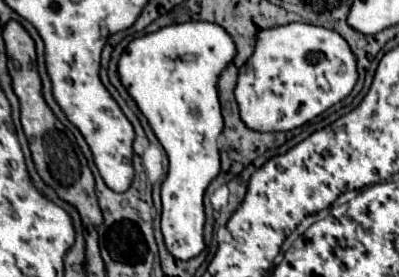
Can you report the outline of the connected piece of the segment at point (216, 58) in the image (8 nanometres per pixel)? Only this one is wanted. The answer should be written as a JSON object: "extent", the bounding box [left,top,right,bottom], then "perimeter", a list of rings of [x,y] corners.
{"extent":[119,21,235,261],"perimeter":[[[189,21],[133,39],[119,59],[121,83],[149,119],[169,157],[169,173],[161,185],[161,231],[169,253],[183,261],[197,257],[205,249],[203,195],[221,171],[217,139],[223,131],[223,115],[217,83],[235,55],[235,41],[221,25]]]}

